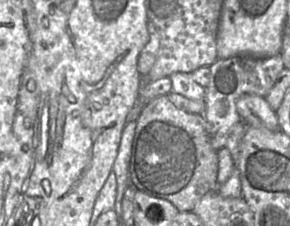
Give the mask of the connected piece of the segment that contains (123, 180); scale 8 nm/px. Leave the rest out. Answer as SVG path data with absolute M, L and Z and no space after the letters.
M128 121L125 124L118 154L113 165L113 172L117 179L116 202L122 202L123 195L130 186L130 161L136 125L137 121Z

